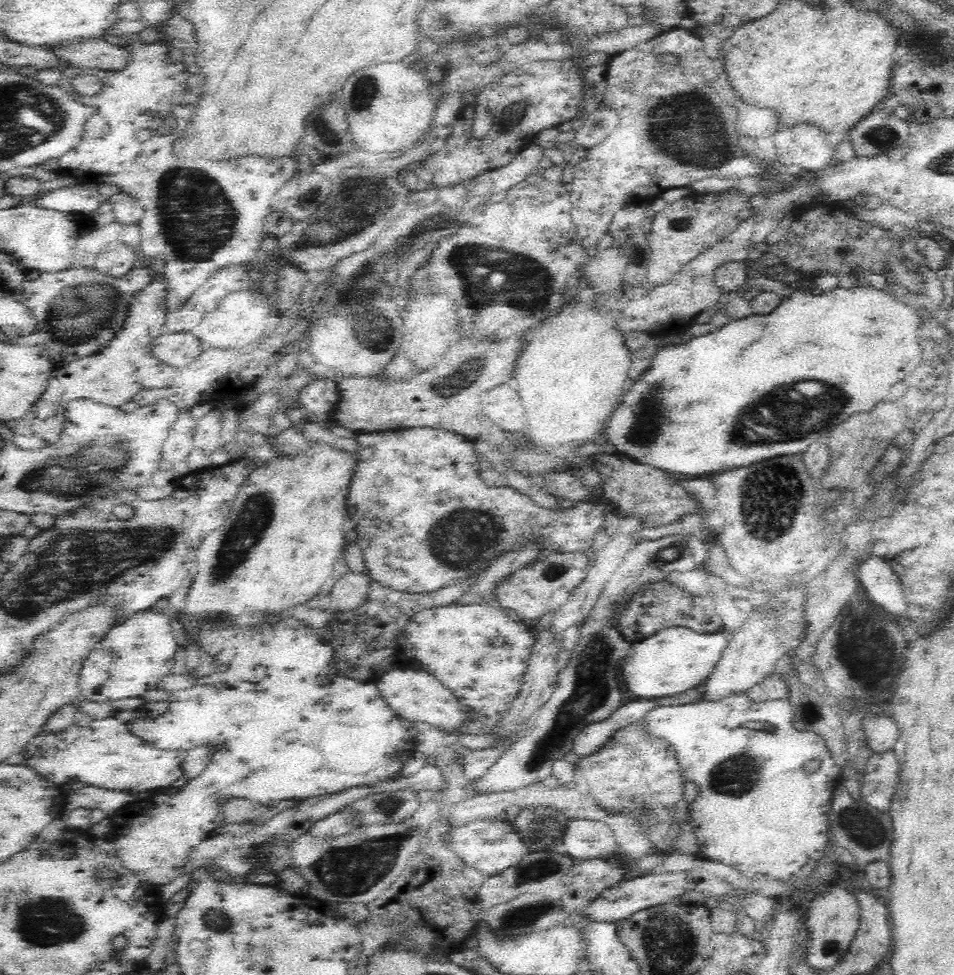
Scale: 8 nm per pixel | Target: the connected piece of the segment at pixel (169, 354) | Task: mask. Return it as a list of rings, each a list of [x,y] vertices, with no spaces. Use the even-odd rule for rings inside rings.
[[[182,331],[164,332],[150,342],[148,349],[156,361],[180,370],[191,367],[193,360],[202,354],[204,347],[193,334]]]

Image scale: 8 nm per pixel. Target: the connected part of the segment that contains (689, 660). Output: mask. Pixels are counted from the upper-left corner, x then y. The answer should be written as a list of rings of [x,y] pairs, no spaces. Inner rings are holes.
[[[671,626],[642,642],[633,643],[629,655],[621,664],[624,689],[639,703],[644,698],[654,701],[660,696],[674,696],[702,684],[727,647],[727,634],[702,634],[687,626]]]

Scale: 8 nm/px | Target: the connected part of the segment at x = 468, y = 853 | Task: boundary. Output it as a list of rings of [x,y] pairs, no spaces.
[[[509,817],[496,820],[471,820],[464,826],[450,829],[447,839],[452,849],[462,860],[487,875],[498,874],[519,863],[529,852],[529,848],[510,823]]]

